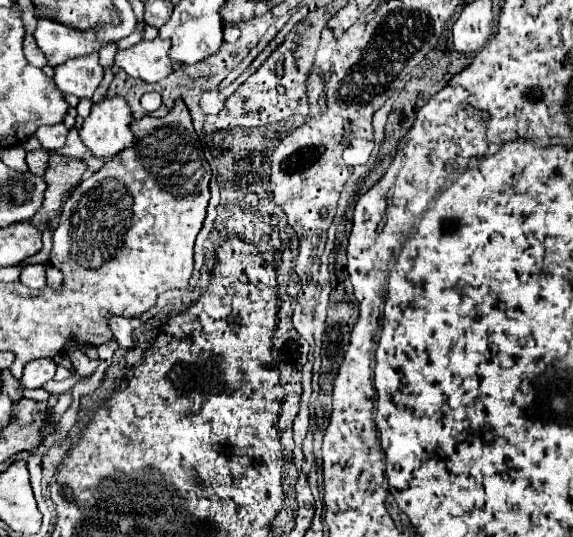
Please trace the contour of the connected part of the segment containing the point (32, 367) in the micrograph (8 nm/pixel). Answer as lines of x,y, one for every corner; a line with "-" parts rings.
34,359
24,367
24,375
20,383
26,389
38,389
54,377
54,371
56,371
56,363
52,359

